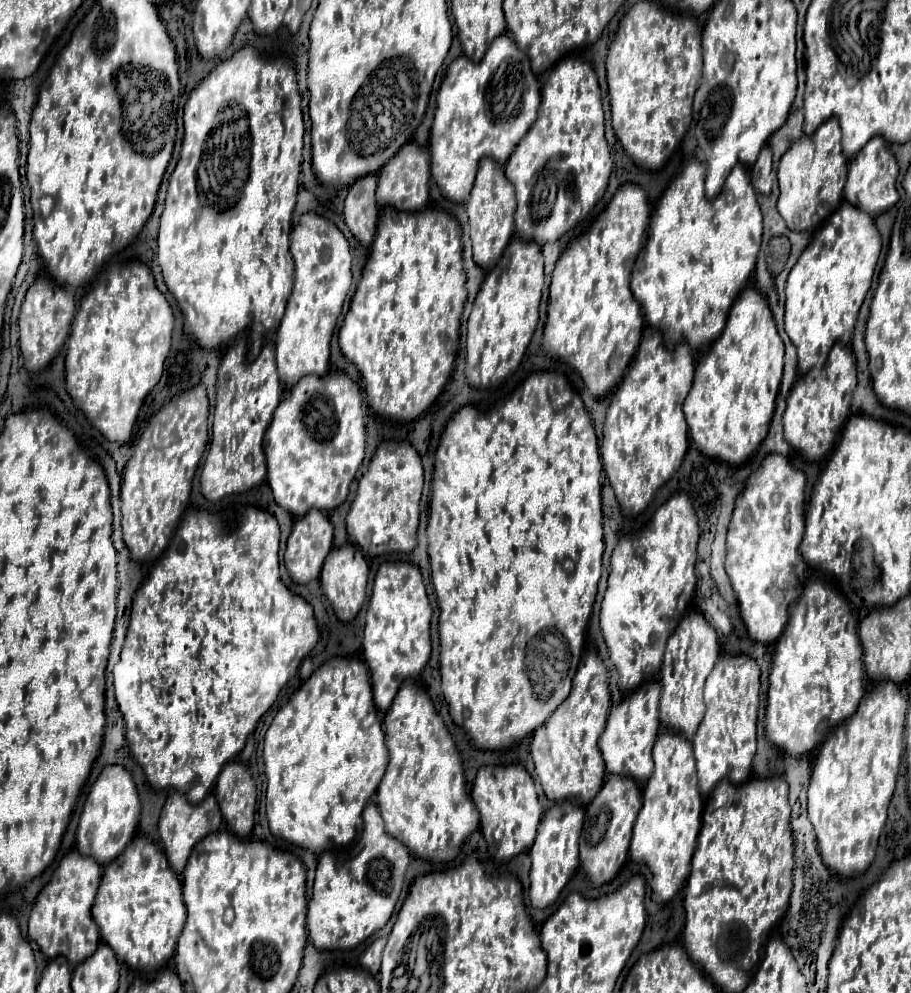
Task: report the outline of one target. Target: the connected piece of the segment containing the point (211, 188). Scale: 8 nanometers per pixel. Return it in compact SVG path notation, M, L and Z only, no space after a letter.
M244 47L228 61L222 61L206 79L200 81L186 101L184 143L178 165L168 183L168 197L160 219L158 265L168 291L176 297L182 309L184 333L192 335L202 349L224 349L236 339L248 335L246 357L248 363L252 363L262 351L266 335L272 329L278 329L284 317L286 301L294 285L290 231L296 193L300 187L302 137L304 119L292 61L268 61L260 57L254 47Z

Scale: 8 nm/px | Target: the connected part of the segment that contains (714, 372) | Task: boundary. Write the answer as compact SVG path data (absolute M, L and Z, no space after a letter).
M748 287L742 291L722 335L702 353L694 385L684 401L684 415L694 445L728 465L748 461L764 441L784 371L784 343L766 299Z

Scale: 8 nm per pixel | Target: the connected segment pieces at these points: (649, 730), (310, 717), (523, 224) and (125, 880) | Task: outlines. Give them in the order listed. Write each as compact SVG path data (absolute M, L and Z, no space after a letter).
M646 681L642 689L636 689L634 693L628 693L620 705L614 705L606 723L604 733L598 739L598 747L602 751L606 771L610 775L630 777L638 783L646 783L654 773L654 761L652 761L652 747L658 737L660 729L660 717L658 717L658 683Z
M334 657L318 667L304 687L290 699L290 703L276 713L266 731L262 759L264 775L268 779L266 817L274 837L286 839L314 853L352 847L364 829L362 811L376 793L388 761L384 731L372 699L372 685L366 665L354 657Z
M562 59L550 71L542 87L542 103L538 111L538 121L532 125L530 133L522 139L522 145L514 149L510 161L504 169L508 181L516 189L518 207L514 213L516 235L524 241L534 241L538 245L558 241L570 229L574 229L602 199L608 179L612 173L610 147L604 137L604 111L600 99L600 85L590 63L578 59Z
M144 835L134 837L130 849L126 849L118 861L106 865L92 917L102 941L110 945L116 957L130 969L152 977L170 961L186 919L186 909L178 875L170 869L166 855L150 839Z

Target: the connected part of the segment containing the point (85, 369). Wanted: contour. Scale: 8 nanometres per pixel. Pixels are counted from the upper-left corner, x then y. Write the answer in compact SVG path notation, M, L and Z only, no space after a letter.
M144 263L106 264L106 269L96 277L92 289L80 301L80 311L74 317L74 325L68 337L66 351L66 389L74 405L86 415L86 419L108 439L116 443L128 443L138 411L146 395L156 387L162 377L164 361L170 349L174 315L166 297L154 285L154 277Z

